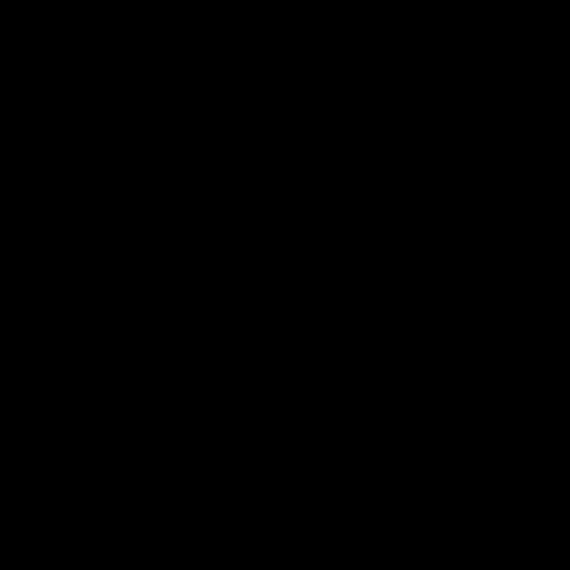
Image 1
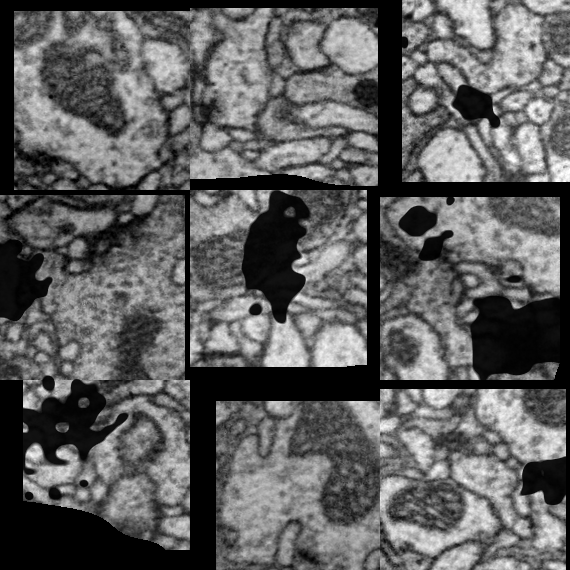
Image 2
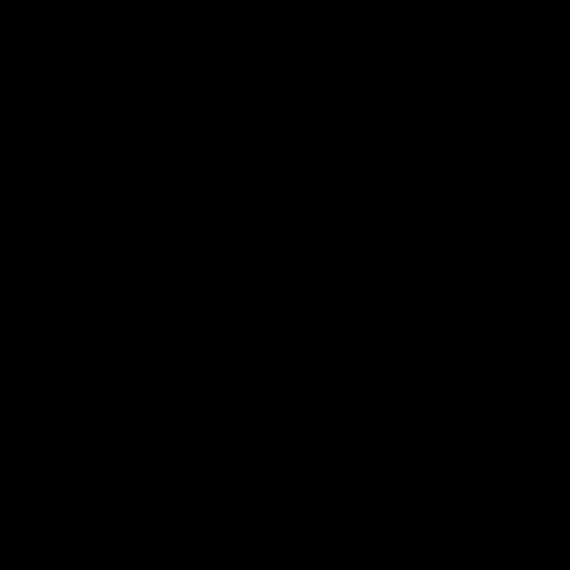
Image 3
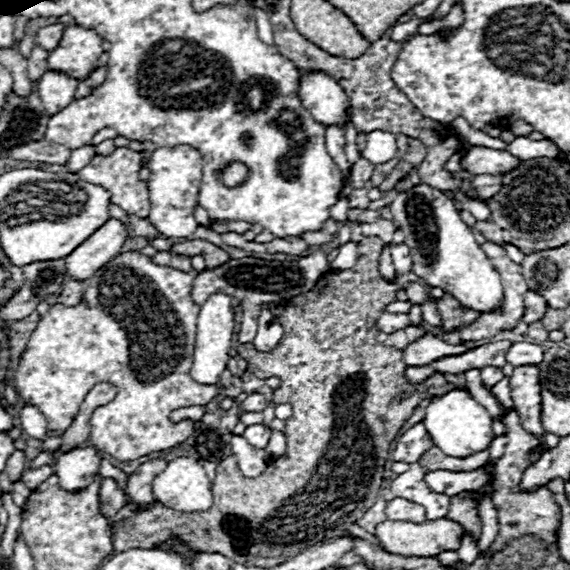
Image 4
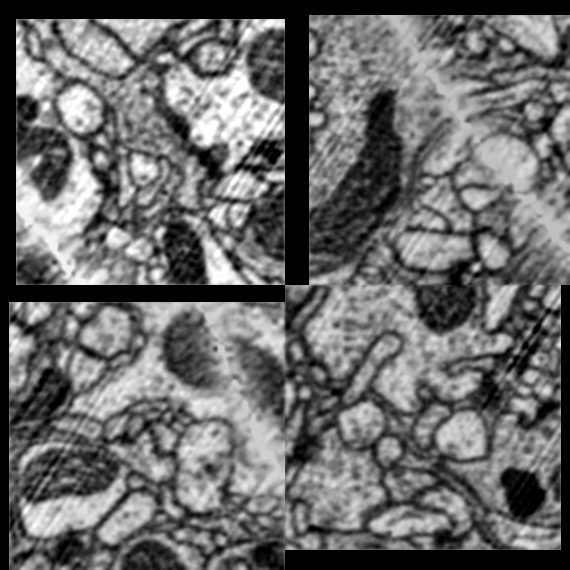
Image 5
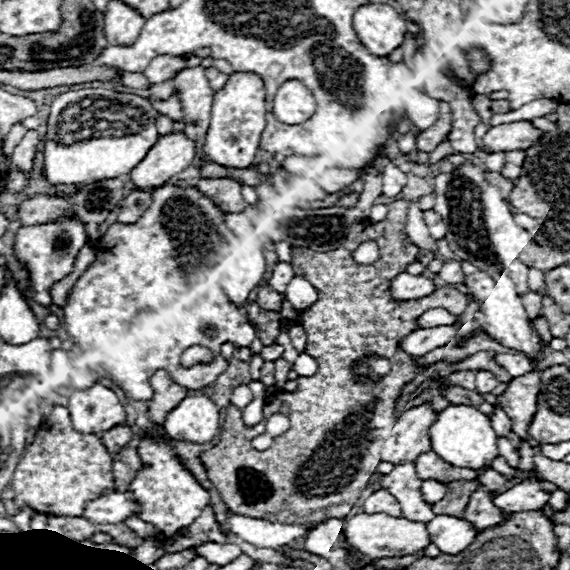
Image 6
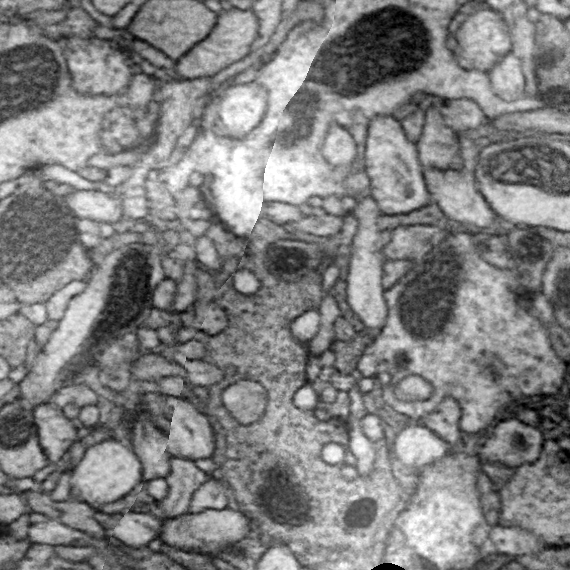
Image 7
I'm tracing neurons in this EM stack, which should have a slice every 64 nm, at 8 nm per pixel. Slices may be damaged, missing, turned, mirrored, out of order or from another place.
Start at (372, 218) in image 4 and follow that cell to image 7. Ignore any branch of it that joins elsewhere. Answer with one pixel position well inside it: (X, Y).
(206, 253)

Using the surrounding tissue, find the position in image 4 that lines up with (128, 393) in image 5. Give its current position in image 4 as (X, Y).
(99, 119)

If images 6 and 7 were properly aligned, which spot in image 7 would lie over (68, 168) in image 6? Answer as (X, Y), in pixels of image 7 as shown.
(562, 215)

